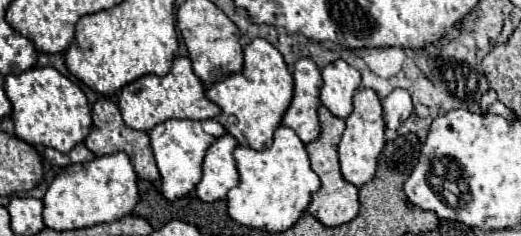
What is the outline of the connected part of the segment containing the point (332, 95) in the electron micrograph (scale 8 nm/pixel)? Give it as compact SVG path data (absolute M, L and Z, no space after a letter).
M334 60L322 68L320 102L338 118L352 112L352 94L360 86L360 72L344 60Z

